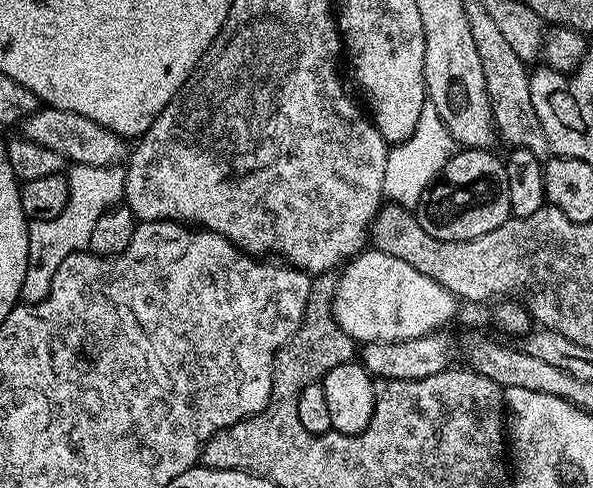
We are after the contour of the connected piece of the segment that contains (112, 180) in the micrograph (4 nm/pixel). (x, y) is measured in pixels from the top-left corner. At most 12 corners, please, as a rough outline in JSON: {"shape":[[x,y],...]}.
{"shape":[[73,165],[66,208],[28,227],[21,299],[41,302],[124,197],[123,165]]}

